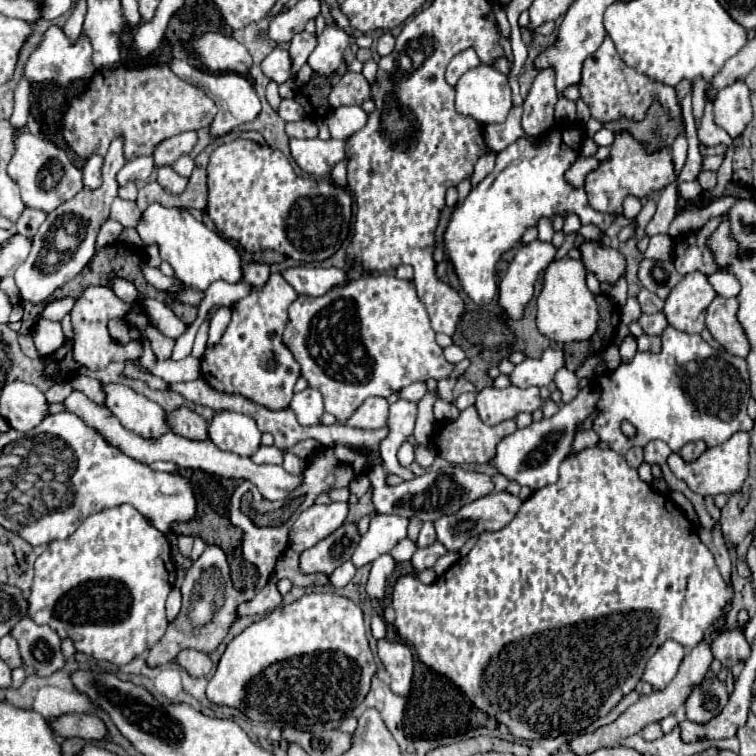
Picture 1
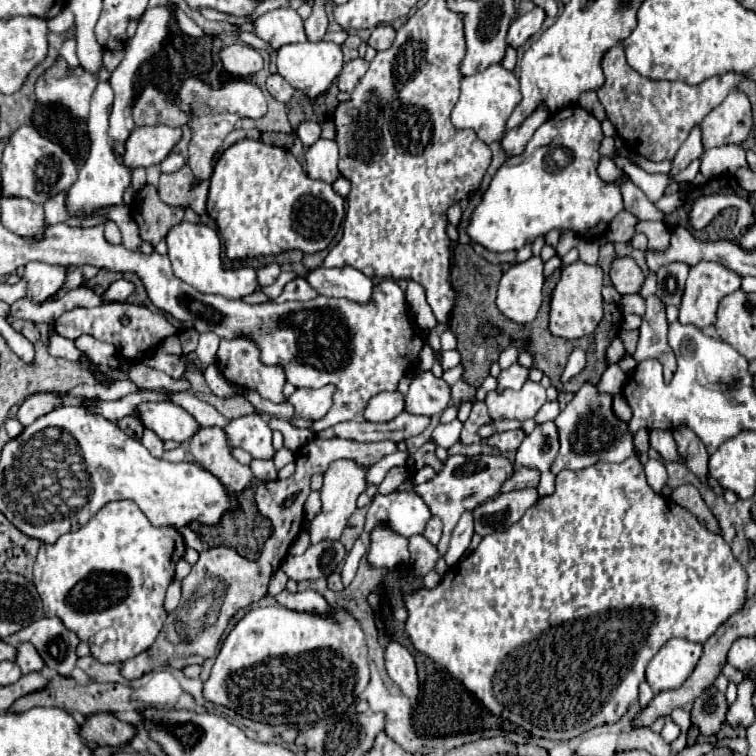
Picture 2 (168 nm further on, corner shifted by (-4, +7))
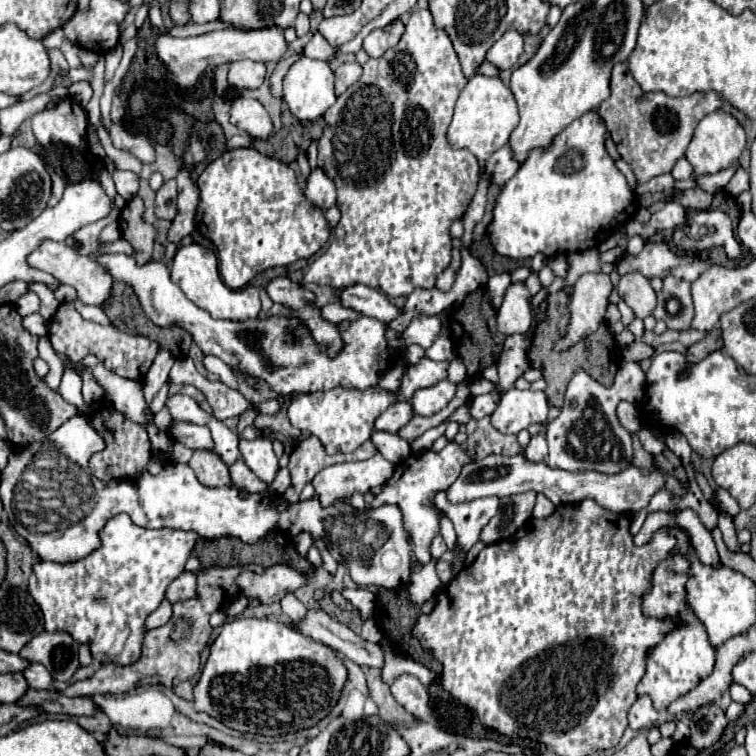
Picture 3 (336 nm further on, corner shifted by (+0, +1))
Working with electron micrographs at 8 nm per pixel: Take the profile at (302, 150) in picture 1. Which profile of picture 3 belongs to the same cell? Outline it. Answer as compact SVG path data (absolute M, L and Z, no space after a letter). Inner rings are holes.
M321 167L311 169L311 175L305 187L305 197L321 209L329 209L331 205L335 205L335 185Z

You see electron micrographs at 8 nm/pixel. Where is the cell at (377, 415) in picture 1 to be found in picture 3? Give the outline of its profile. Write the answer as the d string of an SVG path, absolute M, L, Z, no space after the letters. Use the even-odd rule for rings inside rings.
M397 401L389 405L377 419L375 419L375 431L387 431L387 433L397 433L413 415L413 409L407 401Z

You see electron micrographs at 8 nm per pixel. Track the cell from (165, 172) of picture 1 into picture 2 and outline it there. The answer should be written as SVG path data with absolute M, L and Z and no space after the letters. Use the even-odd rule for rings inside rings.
M183 165L175 173L161 175L157 189L159 189L159 197L161 197L163 203L167 203L171 207L193 209L197 215L203 215L209 185L209 181L195 185L191 169L187 165Z

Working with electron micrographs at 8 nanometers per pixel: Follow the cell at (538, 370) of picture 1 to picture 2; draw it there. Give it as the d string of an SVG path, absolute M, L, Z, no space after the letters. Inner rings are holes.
M519 363L511 365L509 369L503 369L497 377L497 391L505 391L505 389L519 389L525 381L527 381L529 369L521 367Z

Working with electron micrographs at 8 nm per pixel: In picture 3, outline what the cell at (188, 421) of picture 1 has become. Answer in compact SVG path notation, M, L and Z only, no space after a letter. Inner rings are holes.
M207 449L193 451L189 467L195 471L197 479L207 487L225 487L225 485L229 487L229 485L233 485L229 467L221 461L221 457L215 451L207 451Z

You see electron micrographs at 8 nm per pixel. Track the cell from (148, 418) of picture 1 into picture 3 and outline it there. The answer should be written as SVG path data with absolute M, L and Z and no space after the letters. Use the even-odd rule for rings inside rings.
M173 419L171 425L167 427L167 433L169 433L171 439L183 443L189 449L213 449L211 433L203 425L195 425L195 423Z

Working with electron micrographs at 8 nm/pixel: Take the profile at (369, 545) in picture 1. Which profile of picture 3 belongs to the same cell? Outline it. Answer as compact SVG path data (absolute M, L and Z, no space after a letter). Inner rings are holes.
M447 443L447 447L441 449L439 453L435 451L413 453L411 457L407 457L395 467L393 477L383 485L383 491L371 503L373 509L381 505L397 505L401 509L403 527L413 539L413 545L415 545L413 553L421 565L427 565L431 561L429 541L433 541L433 537L439 533L439 519L437 519L437 511L431 507L431 499L435 491L449 487L457 479L461 465L469 463L473 457L475 455L471 451L463 451L457 443Z

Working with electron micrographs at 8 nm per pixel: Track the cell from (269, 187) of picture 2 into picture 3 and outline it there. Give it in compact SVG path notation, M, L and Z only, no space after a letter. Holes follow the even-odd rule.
M233 149L225 151L221 157L211 161L207 169L197 179L201 189L201 201L197 209L197 229L213 241L219 255L219 271L223 281L231 289L241 289L247 285L257 273L277 267L289 265L297 259L309 259L317 253L331 235L331 227L325 219L321 207L307 201L303 195L295 171L273 157L261 155L257 149Z

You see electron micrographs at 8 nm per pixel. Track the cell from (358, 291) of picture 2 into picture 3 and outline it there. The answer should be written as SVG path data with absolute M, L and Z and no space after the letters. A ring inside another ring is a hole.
M359 283L349 285L345 289L339 289L339 303L343 307L355 309L361 315L375 317L375 319L385 321L385 323L395 319L399 315L399 311L401 311L395 305L391 305L389 299L381 291L359 285Z

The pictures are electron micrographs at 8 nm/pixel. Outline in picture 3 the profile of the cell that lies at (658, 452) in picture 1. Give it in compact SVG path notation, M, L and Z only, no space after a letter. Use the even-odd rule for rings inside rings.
M717 489L717 491L713 491L713 503L721 509L721 511L727 511L727 513L731 513L731 515L737 515L741 509L739 509L739 505L737 505L737 501L729 495L729 491L725 491L725 489Z

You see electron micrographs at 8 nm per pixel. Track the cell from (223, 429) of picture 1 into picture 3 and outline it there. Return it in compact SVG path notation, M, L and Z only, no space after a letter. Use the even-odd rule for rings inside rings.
M259 437L259 439L253 439L253 441L247 441L247 439L239 439L239 451L241 451L241 457L245 461L245 465L259 477L263 479L265 483L271 483L279 471L279 465L277 465L277 457L273 453L273 447L271 447L271 441L265 439L265 437Z

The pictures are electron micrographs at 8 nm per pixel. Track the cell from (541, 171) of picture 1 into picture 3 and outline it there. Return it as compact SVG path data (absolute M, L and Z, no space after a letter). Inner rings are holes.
M589 111L575 119L559 135L555 135L547 149L539 147L529 153L519 171L505 183L505 187L501 187L495 199L493 219L485 229L485 235L489 235L489 241L499 255L527 259L533 257L537 251L551 257L559 253L567 255L599 247L599 243L611 237L611 233L617 227L625 225L629 217L633 217L633 213L637 211L635 193L627 189L625 175L615 167L613 159L605 151L605 137L607 137L605 123L595 111Z

